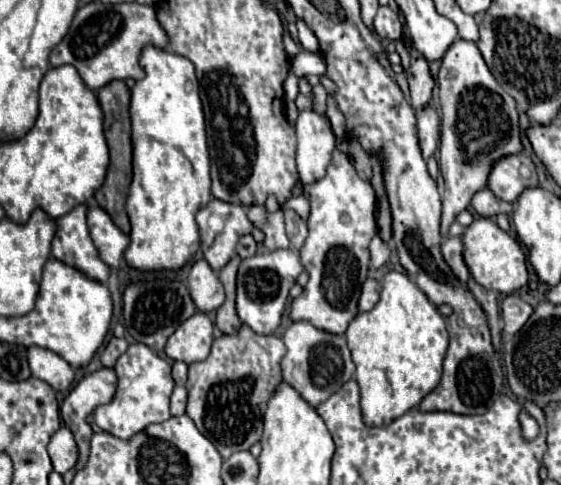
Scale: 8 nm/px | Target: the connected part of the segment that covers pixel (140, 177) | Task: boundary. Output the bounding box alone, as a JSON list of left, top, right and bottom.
[124,47,212,271]

